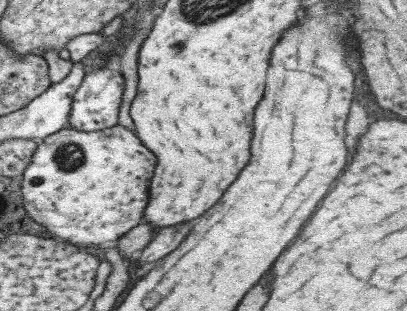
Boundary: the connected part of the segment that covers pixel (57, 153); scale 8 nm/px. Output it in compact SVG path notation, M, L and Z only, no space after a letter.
M115 125L101 131L75 131L65 127L42 139L19 176L23 211L45 231L57 235L59 239L55 240L75 246L114 245L122 235L143 221L153 169L155 157L151 151L147 151L139 143L139 138L124 127Z

